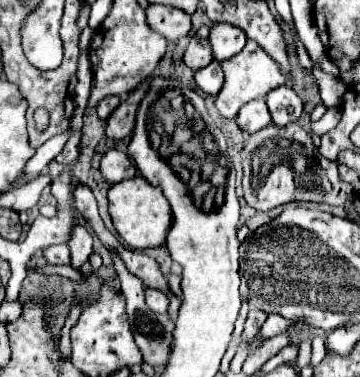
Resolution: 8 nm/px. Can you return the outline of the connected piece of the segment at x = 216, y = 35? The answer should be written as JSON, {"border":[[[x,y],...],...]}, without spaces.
{"border":[[[213,24],[209,32],[209,42],[213,46],[215,60],[223,62],[235,54],[239,54],[247,42],[245,32],[241,28],[229,26],[229,24]]]}

